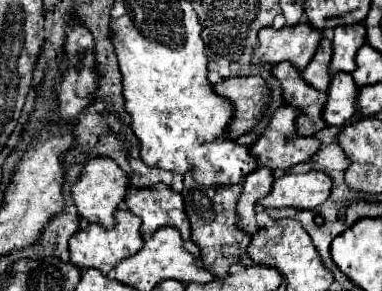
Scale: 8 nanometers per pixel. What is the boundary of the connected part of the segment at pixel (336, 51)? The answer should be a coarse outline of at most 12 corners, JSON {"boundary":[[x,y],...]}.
{"boundary":[[365,27],[333,29],[329,73],[355,69],[355,53],[365,43]]}

